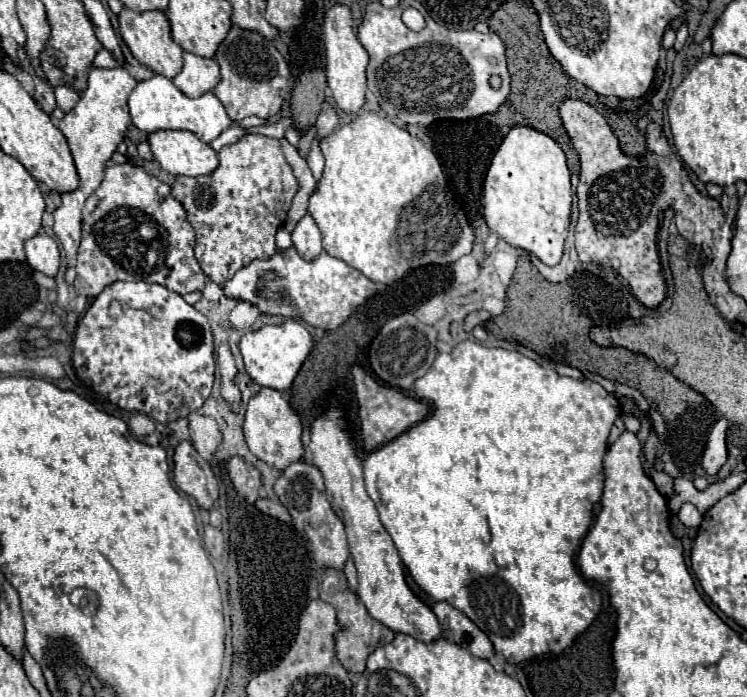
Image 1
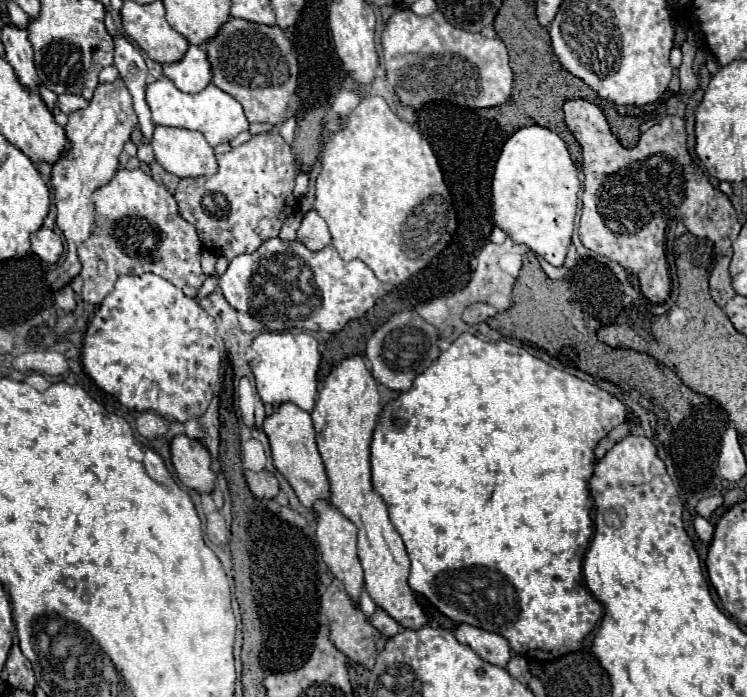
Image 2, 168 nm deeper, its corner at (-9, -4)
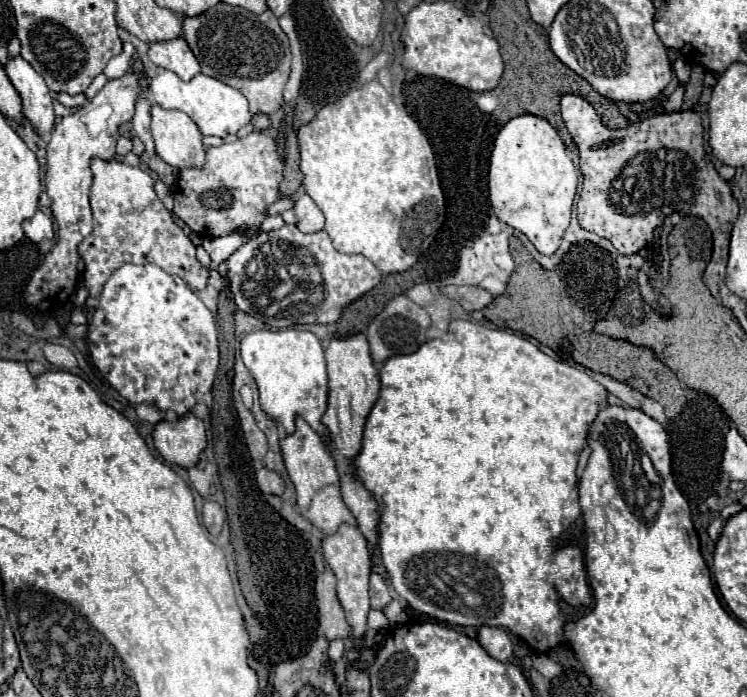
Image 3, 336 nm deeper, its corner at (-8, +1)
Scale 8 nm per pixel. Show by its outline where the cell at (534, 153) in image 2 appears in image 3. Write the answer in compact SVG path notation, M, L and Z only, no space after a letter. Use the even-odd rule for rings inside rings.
M517 115L497 133L489 161L491 207L501 221L527 235L539 253L553 255L559 249L561 237L569 227L577 183L575 165L547 119Z

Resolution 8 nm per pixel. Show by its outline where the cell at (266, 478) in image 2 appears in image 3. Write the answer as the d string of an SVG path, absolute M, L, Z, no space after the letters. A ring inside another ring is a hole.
M265 467L259 469L255 479L257 479L257 485L259 485L259 489L263 493L283 495L283 491L285 491L285 481L275 471L271 471L271 469L265 469Z

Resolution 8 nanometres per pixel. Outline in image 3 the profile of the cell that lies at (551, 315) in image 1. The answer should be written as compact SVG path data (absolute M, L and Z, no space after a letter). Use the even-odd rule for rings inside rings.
M525 247L513 251L513 259L515 271L511 273L505 293L495 297L487 305L483 309L483 315L495 325L505 327L507 323L509 329L541 341L565 361L575 361L591 371L611 375L613 379L655 399L667 415L669 443L673 455L671 467L679 491L693 503L701 503L709 497L709 493L717 493L721 477L723 443L731 427L729 417L723 413L717 401L709 395L701 397L701 393L685 387L675 377L675 373L657 359L651 349L637 347L627 341L609 339L607 335L593 333L593 325L583 325L583 315L579 313L581 309L567 295L561 277L555 271L543 269Z

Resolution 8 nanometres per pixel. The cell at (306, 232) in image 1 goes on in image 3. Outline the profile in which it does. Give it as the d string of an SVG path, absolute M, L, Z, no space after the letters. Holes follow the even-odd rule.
M301 193L301 195L295 199L293 211L295 211L295 215L297 215L297 227L299 227L303 233L315 233L315 231L321 231L321 229L323 229L325 217L323 217L321 209L317 207L317 203L315 203L307 193Z

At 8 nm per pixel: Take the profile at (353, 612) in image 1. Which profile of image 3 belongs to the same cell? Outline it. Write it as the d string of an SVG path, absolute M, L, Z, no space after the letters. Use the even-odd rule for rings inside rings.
M325 569L315 579L315 601L319 609L319 627L327 639L345 639L349 637L349 623L345 619L343 607L339 605L335 593L335 575L331 569Z

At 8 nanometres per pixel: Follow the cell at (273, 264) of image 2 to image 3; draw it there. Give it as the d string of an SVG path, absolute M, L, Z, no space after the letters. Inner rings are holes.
M283 225L281 229L261 233L239 247L227 261L219 265L219 269L223 265L227 271L223 277L229 279L235 305L275 329L303 323L335 323L349 303L365 295L381 281L381 271L367 257L343 255L333 247L325 231L301 233L295 225ZM277 267L285 267L295 283L289 295L285 295L279 303L277 295L273 295L279 283Z

